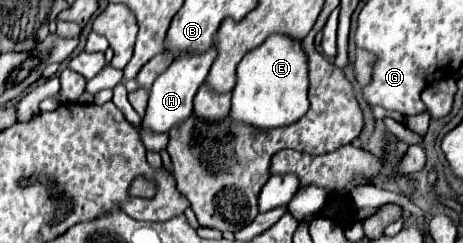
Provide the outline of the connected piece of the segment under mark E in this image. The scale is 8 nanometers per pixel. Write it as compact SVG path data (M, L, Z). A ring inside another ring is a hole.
M275 35L253 51L249 51L237 65L237 81L231 91L231 125L251 125L255 129L275 129L299 121L307 109L307 57L299 41Z

